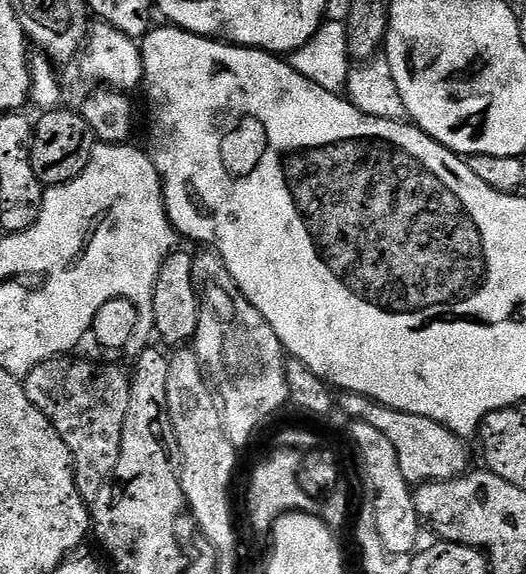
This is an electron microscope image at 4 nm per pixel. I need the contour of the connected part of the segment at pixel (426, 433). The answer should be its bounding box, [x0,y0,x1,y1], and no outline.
[338,393,470,488]

